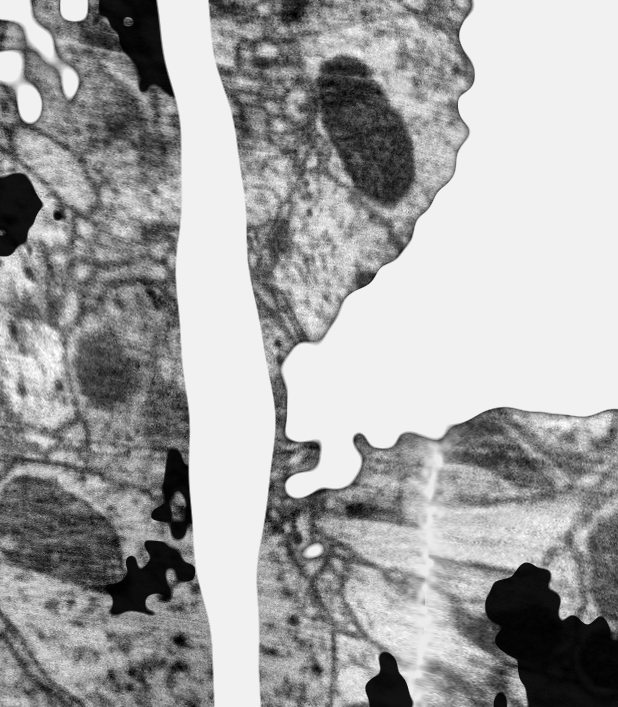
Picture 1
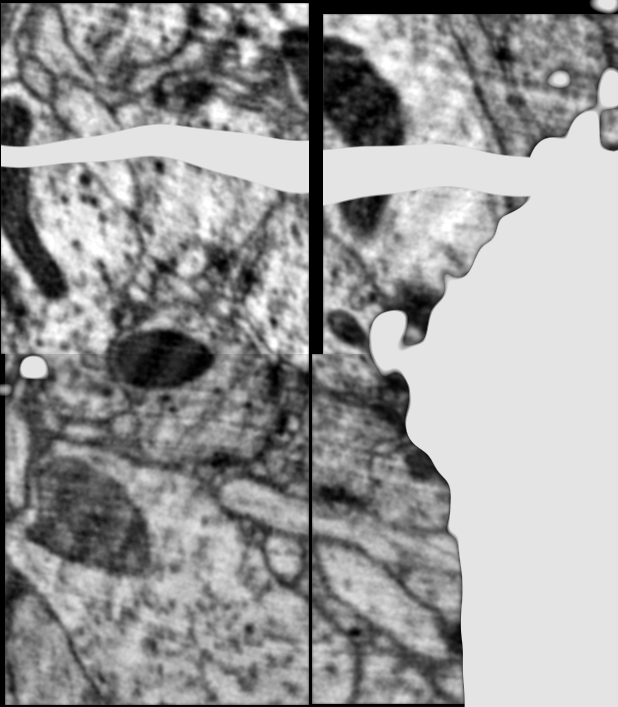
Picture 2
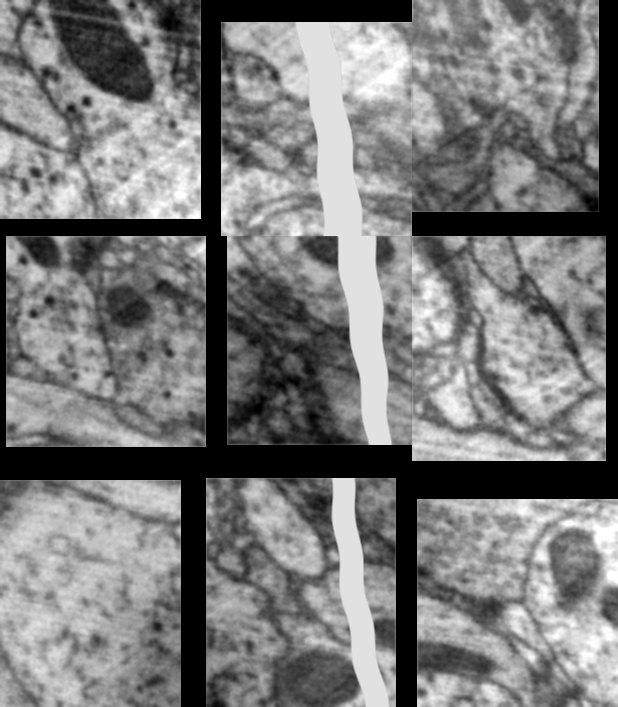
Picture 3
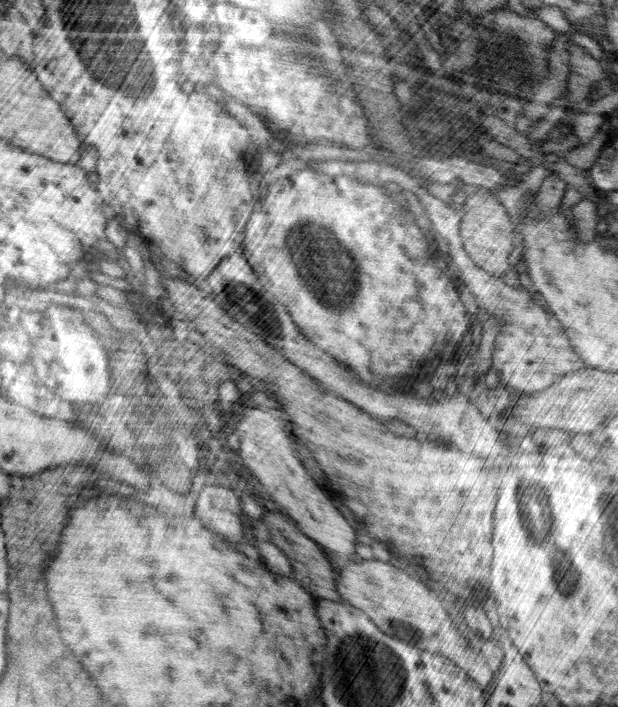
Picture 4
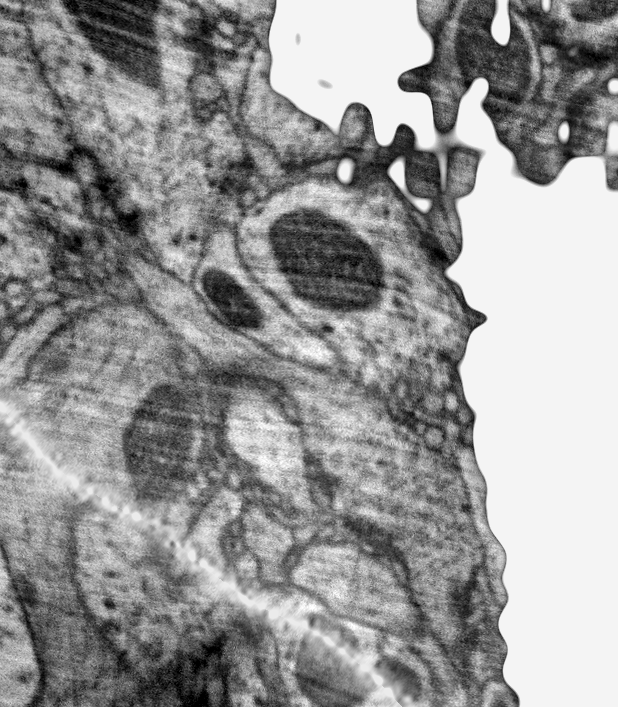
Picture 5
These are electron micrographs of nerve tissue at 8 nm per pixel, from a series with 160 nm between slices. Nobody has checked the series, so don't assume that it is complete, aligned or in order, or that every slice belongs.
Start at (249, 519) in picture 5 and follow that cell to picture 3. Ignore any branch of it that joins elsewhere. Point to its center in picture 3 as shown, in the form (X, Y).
(262, 574)

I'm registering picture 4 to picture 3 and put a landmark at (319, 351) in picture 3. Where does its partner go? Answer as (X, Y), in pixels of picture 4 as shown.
(305, 373)

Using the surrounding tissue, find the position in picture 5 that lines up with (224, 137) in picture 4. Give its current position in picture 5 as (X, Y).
(238, 155)

